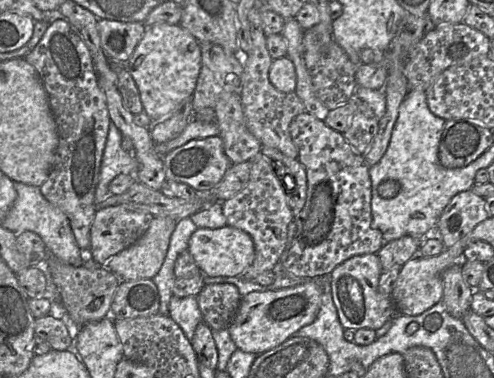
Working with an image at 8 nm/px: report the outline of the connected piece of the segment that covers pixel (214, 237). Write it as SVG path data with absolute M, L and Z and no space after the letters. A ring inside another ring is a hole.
M231 226L218 229L197 228L191 235L188 251L204 276L240 276L254 261L255 249L252 238L244 231Z

